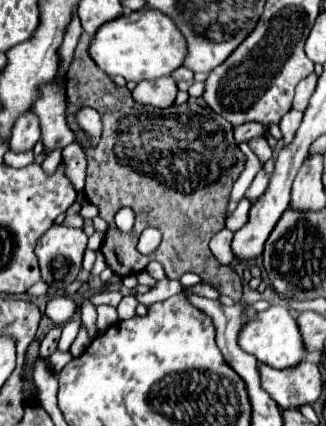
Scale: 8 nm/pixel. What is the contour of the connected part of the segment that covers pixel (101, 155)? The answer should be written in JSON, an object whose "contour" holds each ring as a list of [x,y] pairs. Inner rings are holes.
{"contour":[[[87,32],[81,34],[79,44],[75,48],[73,62],[67,70],[67,96],[79,96],[81,106],[91,106],[101,112],[103,118],[103,136],[97,148],[87,152],[87,184],[85,184],[85,196],[89,202],[93,202],[99,208],[99,216],[109,224],[109,230],[105,234],[101,252],[105,256],[107,266],[117,276],[131,276],[145,270],[145,256],[137,252],[137,240],[139,234],[147,226],[155,226],[163,232],[161,246],[149,256],[151,260],[157,260],[163,268],[167,278],[179,280],[185,272],[195,272],[201,276],[203,282],[211,284],[219,294],[231,296],[233,300],[241,300],[241,278],[231,266],[223,266],[217,262],[217,258],[209,250],[209,240],[213,234],[217,234],[221,228],[225,228],[225,208],[229,202],[229,192],[239,178],[239,174],[245,168],[245,154],[239,150],[233,138],[233,126],[207,106],[199,104],[183,104],[183,106],[169,106],[169,108],[153,108],[143,106],[133,100],[131,92],[127,88],[119,88],[95,62],[91,60],[87,48],[89,48],[91,36]],[[121,206],[129,206],[135,210],[135,226],[129,234],[123,234],[113,224],[113,212],[117,212]]]}

